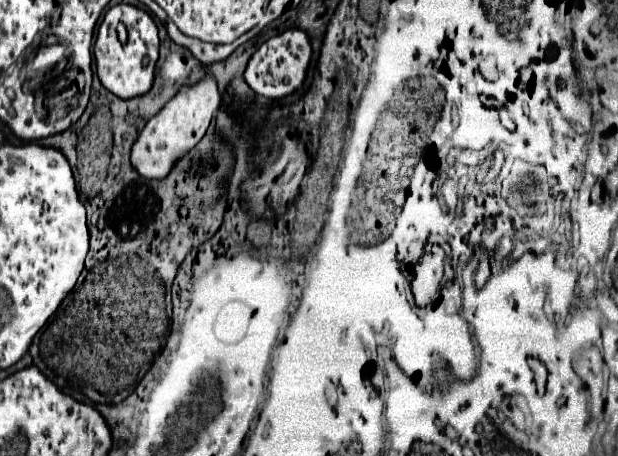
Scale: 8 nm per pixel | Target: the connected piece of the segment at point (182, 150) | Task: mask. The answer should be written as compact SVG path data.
M204 78L194 86L184 86L178 94L160 110L154 118L150 118L144 130L138 134L136 142L132 144L130 164L132 168L146 180L164 180L178 160L182 160L206 134L210 120L218 112L220 94L216 88L214 78Z

